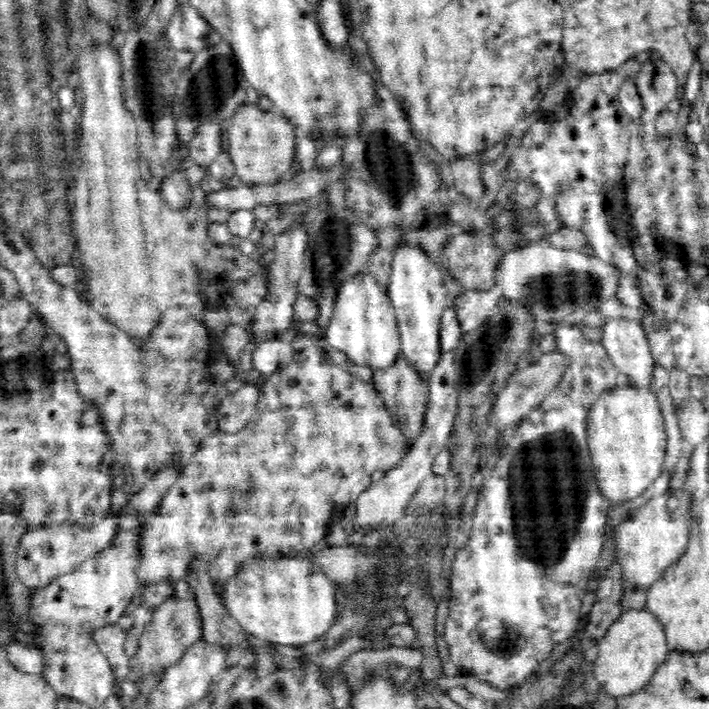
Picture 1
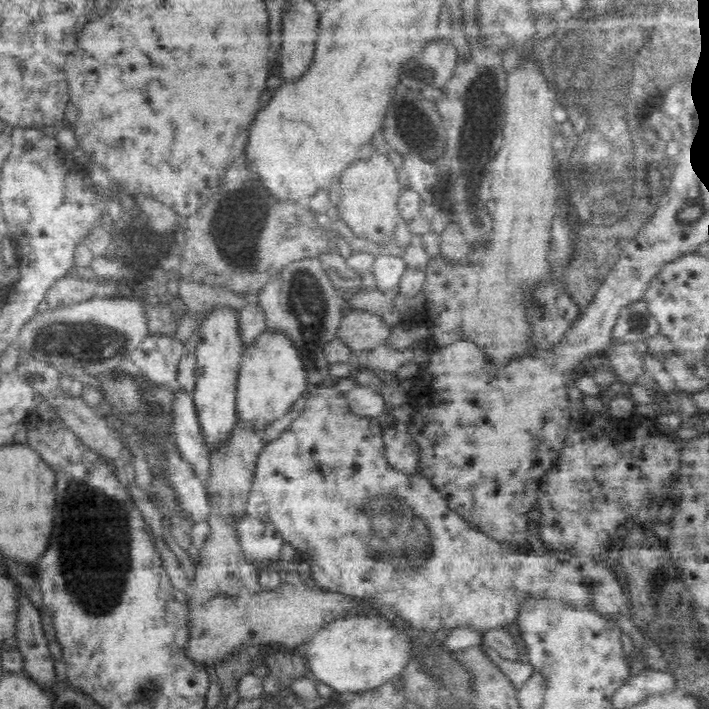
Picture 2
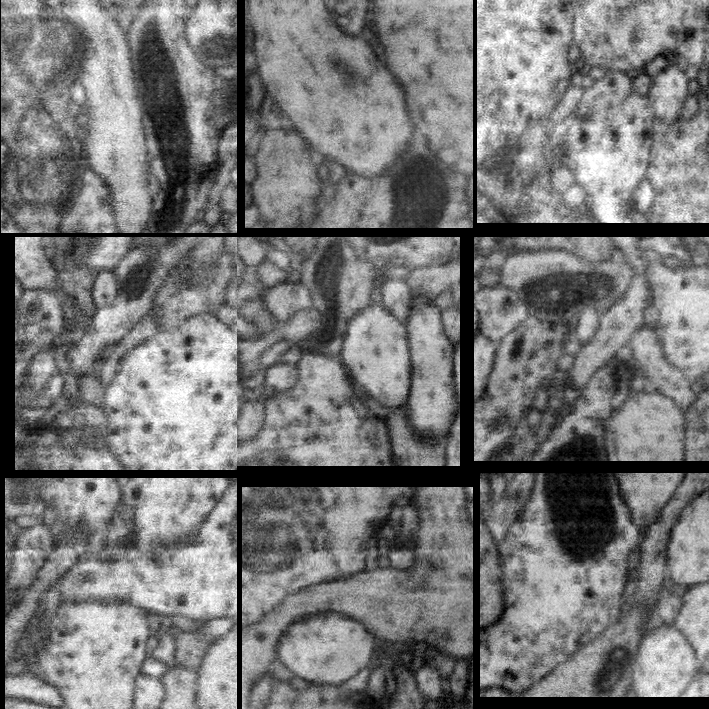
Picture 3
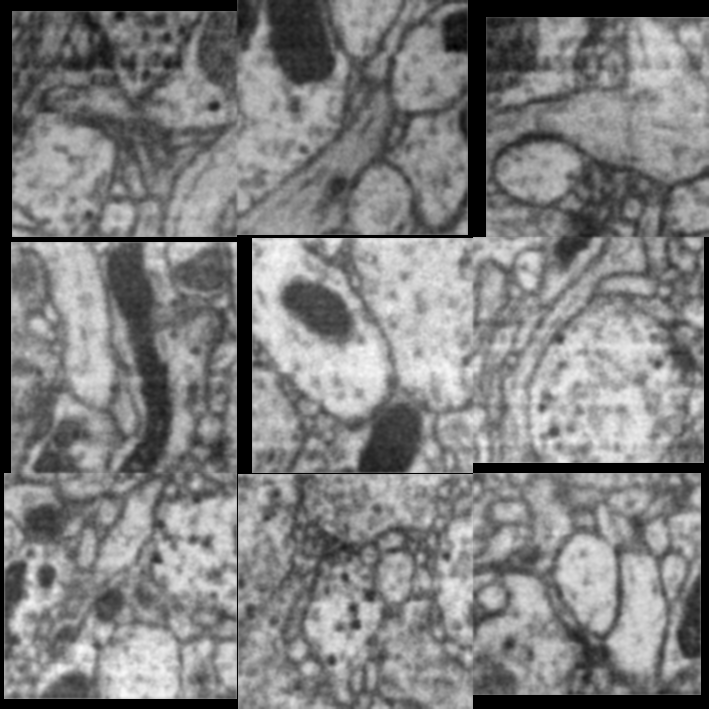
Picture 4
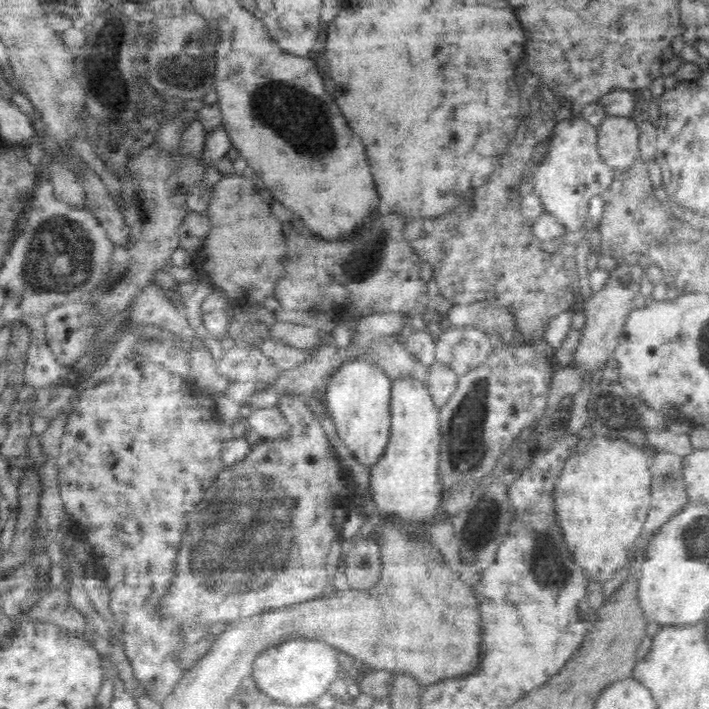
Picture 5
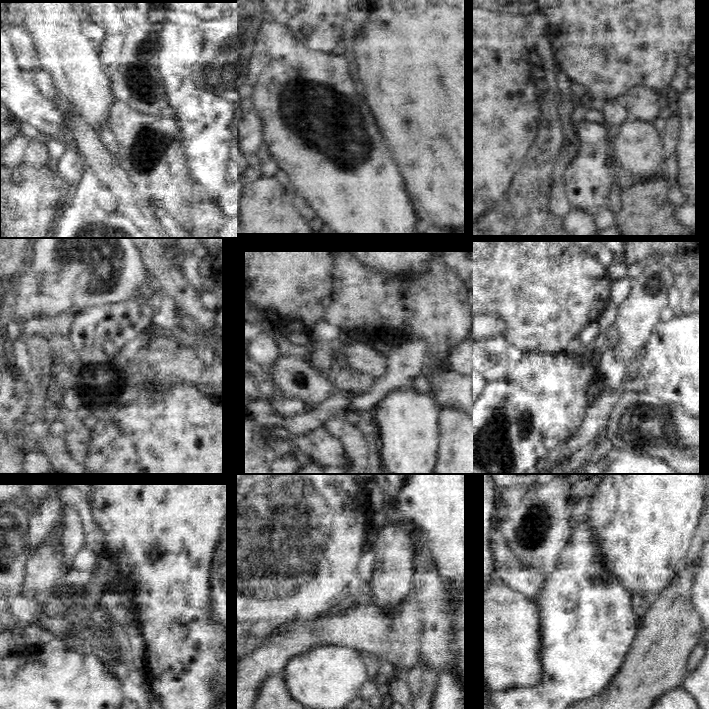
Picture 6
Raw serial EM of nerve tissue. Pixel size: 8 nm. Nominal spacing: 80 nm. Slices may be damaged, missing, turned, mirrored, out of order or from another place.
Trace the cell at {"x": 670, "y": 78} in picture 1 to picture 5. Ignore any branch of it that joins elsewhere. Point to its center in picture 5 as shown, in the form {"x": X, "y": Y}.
{"x": 617, "y": 138}

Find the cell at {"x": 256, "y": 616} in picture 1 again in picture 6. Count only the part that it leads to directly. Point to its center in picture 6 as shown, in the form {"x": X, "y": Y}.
{"x": 328, "y": 677}

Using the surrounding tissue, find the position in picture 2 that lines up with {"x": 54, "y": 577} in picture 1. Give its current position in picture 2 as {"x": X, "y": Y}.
{"x": 591, "y": 615}

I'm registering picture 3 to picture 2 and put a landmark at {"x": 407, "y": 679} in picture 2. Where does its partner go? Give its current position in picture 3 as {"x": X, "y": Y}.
{"x": 272, "y": 673}

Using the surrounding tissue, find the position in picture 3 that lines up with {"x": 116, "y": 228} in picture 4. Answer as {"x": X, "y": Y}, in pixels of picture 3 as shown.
{"x": 144, "y": 706}

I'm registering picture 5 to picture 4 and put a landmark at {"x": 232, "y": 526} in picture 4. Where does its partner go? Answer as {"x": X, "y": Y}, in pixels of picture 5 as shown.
{"x": 696, "y": 337}

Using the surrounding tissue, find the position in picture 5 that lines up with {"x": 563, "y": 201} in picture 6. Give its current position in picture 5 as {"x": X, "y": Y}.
{"x": 541, "y": 197}

